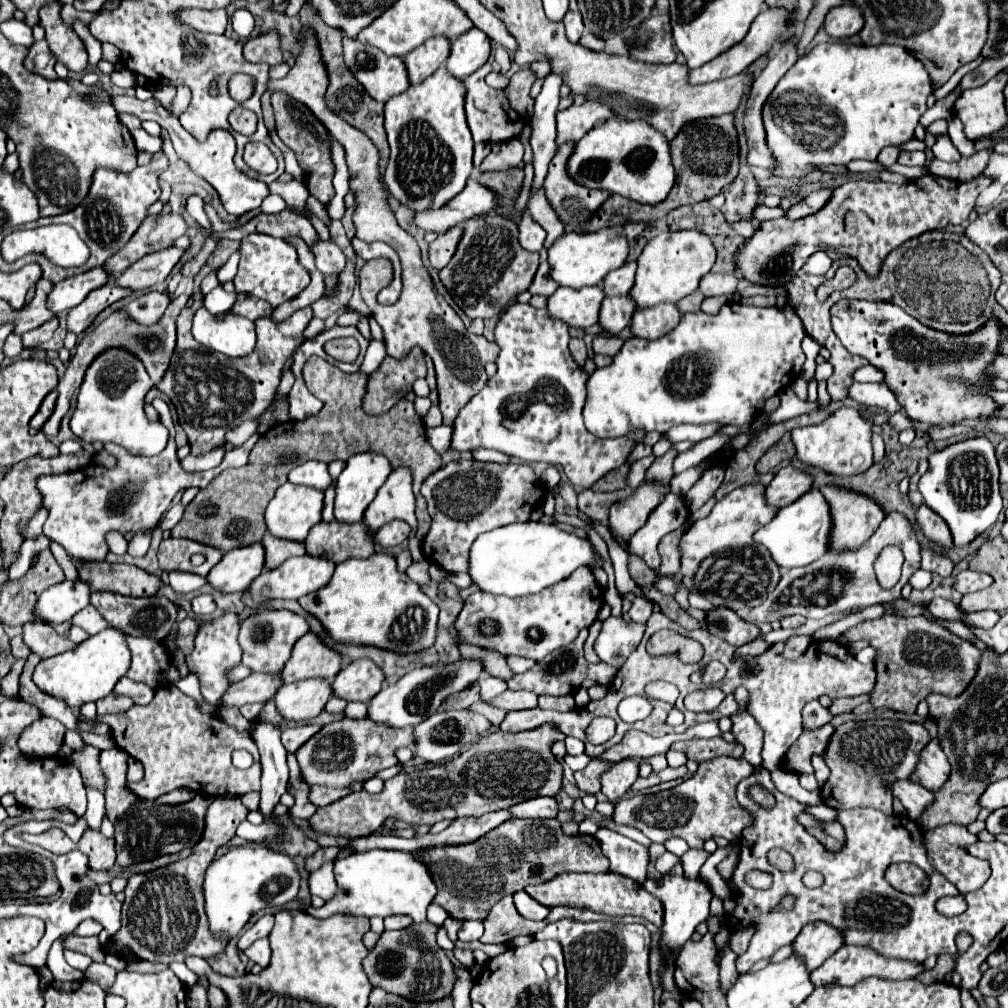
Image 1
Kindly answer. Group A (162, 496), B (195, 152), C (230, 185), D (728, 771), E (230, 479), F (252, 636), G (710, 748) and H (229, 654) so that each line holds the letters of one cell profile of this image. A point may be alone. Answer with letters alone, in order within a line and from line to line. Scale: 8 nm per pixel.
A
B C
D
E
F
G
H

